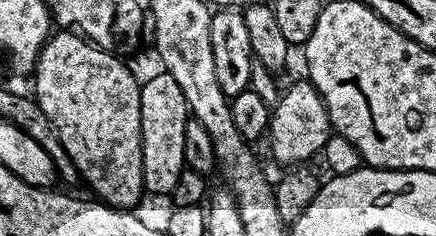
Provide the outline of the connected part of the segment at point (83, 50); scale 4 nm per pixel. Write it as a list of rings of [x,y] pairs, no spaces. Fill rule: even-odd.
[[[57,31],[50,36],[49,40],[41,46],[41,54],[37,56],[35,66],[35,78],[37,77],[37,93],[35,92],[35,100],[39,108],[43,111],[43,115],[47,115],[47,119],[53,125],[53,129],[57,132],[57,138],[61,141],[61,146],[67,151],[67,155],[71,159],[71,163],[77,168],[78,178],[93,188],[92,196],[100,199],[104,204],[111,205],[115,209],[132,210],[133,205],[137,205],[143,198],[145,193],[145,184],[143,183],[143,151],[141,150],[141,87],[142,82],[137,81],[137,77],[120,61],[110,50],[102,49],[97,44],[92,44],[85,37],[78,35],[73,31]]]

